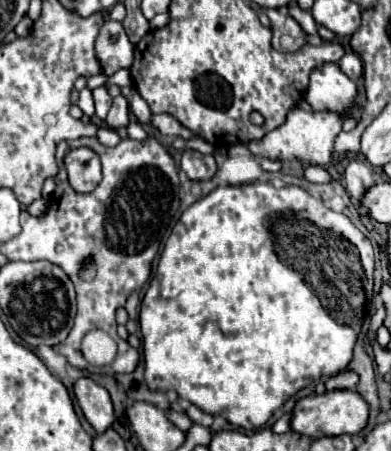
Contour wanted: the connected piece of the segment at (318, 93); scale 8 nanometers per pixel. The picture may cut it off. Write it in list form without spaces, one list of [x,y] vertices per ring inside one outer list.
[[[325,63],[311,71],[309,87],[303,99],[311,105],[311,111],[347,111],[357,97],[357,87],[337,63]]]

